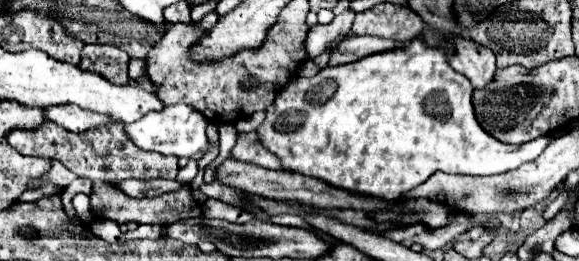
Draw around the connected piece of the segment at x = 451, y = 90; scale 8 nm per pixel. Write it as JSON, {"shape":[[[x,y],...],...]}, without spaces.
{"shape":[[[415,38],[403,50],[373,54],[345,66],[325,66],[313,78],[293,78],[275,96],[275,102],[267,106],[257,138],[263,148],[281,160],[287,172],[313,176],[333,188],[383,200],[399,200],[439,170],[487,176],[509,172],[537,158],[553,138],[541,136],[521,146],[511,146],[485,134],[473,114],[473,86],[449,66],[447,58],[451,58],[451,46],[429,48],[421,38]]]}

